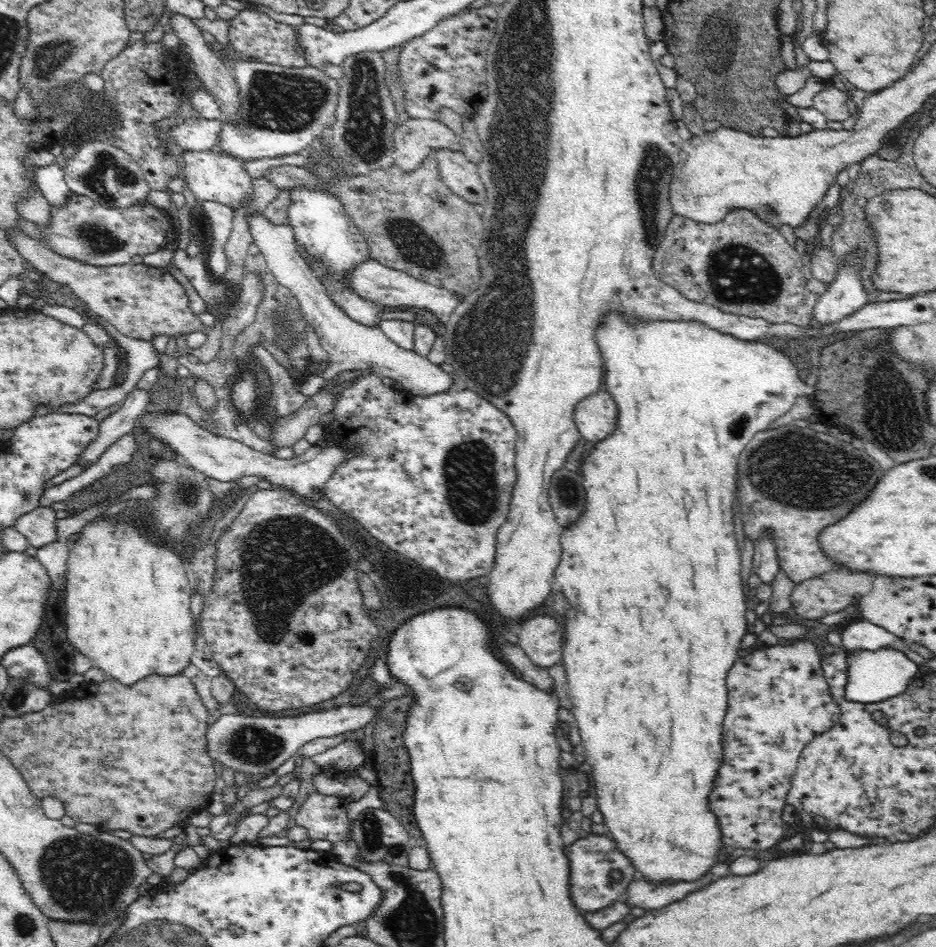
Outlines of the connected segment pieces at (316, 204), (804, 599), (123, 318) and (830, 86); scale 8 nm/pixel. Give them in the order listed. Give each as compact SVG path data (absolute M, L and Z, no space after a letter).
M296 188L296 190L291 191L290 195L291 202L287 210L288 226L292 227L296 244L302 245L306 249L306 253L314 255L326 267L326 274L324 274L324 280L321 282L326 287L330 298L338 303L342 307L342 311L350 318L358 321L358 323L376 327L379 330L379 322L382 320L382 316L378 316L378 313L384 312L384 305L358 296L345 282L349 277L347 275L354 269L356 264L370 259L368 247L366 245L356 246L357 243L347 229L350 224L359 227L357 222L349 220L356 217L345 212L344 207L337 202L337 198L331 194L309 192L304 188Z
M821 576L795 583L790 600L796 614L816 620L827 613L845 610L852 602L851 596L837 593Z
M21 229L11 234L11 242L24 255L30 268L61 285L69 286L81 298L85 308L108 321L123 335L148 341L158 334L175 337L206 328L200 317L190 309L184 286L163 268L148 266L142 261L106 268L87 265L56 254Z
M826 82L826 88L816 93L812 98L812 104L827 120L843 122L854 117L854 110L850 102L850 94L837 84Z

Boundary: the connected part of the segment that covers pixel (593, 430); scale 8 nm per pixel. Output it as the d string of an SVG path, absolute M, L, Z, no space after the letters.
M606 390L580 399L573 412L574 423L583 440L595 444L616 430L617 406Z

